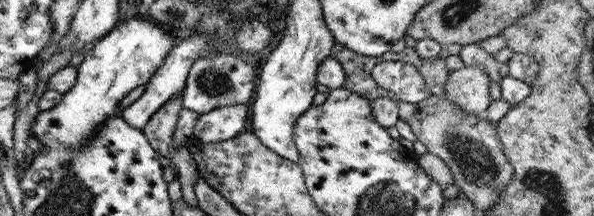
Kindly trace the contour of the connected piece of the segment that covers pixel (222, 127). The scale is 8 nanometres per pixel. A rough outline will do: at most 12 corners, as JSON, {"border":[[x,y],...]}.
{"border":[[244,103],[200,114],[192,135],[225,141],[245,129]]}

